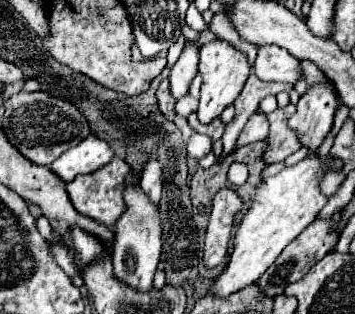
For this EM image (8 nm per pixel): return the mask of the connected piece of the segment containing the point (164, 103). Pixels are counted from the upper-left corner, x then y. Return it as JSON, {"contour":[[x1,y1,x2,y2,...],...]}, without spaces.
{"contour":[[162,79,160,85,158,85,158,91,156,91,156,99,158,99,158,109,162,111,162,115,170,121,174,121,176,117,176,111,174,111,174,99,170,97,168,93,168,79]]}

